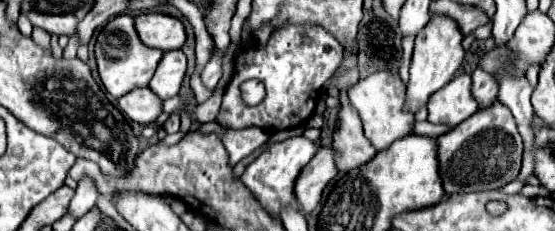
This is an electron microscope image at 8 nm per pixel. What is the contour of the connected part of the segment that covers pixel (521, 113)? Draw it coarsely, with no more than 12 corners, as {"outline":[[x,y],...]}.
{"outline":[[500,74],[498,100],[510,108],[524,142],[520,182],[534,176],[534,86]]}

